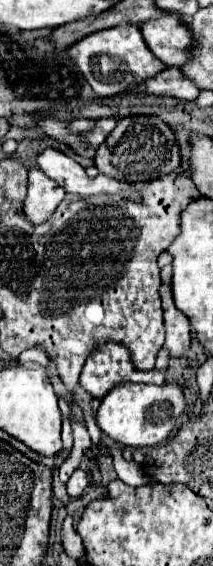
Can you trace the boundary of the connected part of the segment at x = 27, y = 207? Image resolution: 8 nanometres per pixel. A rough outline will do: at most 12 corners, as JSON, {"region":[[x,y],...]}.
{"region":[[39,167],[29,171],[23,213],[45,223],[65,191]]}

